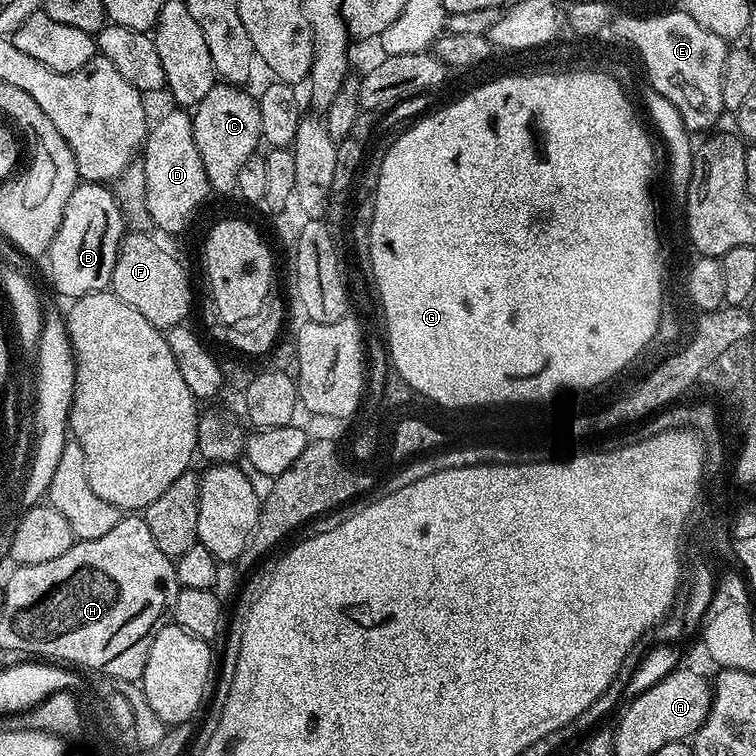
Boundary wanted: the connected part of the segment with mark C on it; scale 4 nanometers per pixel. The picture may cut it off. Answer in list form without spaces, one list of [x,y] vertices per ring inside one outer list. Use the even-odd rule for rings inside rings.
[[[217,82],[191,113],[194,146],[198,146],[208,187],[213,193],[235,193],[238,170],[242,170],[242,166],[251,156],[257,155],[259,148],[256,147],[261,147],[262,144],[262,118],[256,105],[257,97],[244,91],[248,90],[234,84]]]

